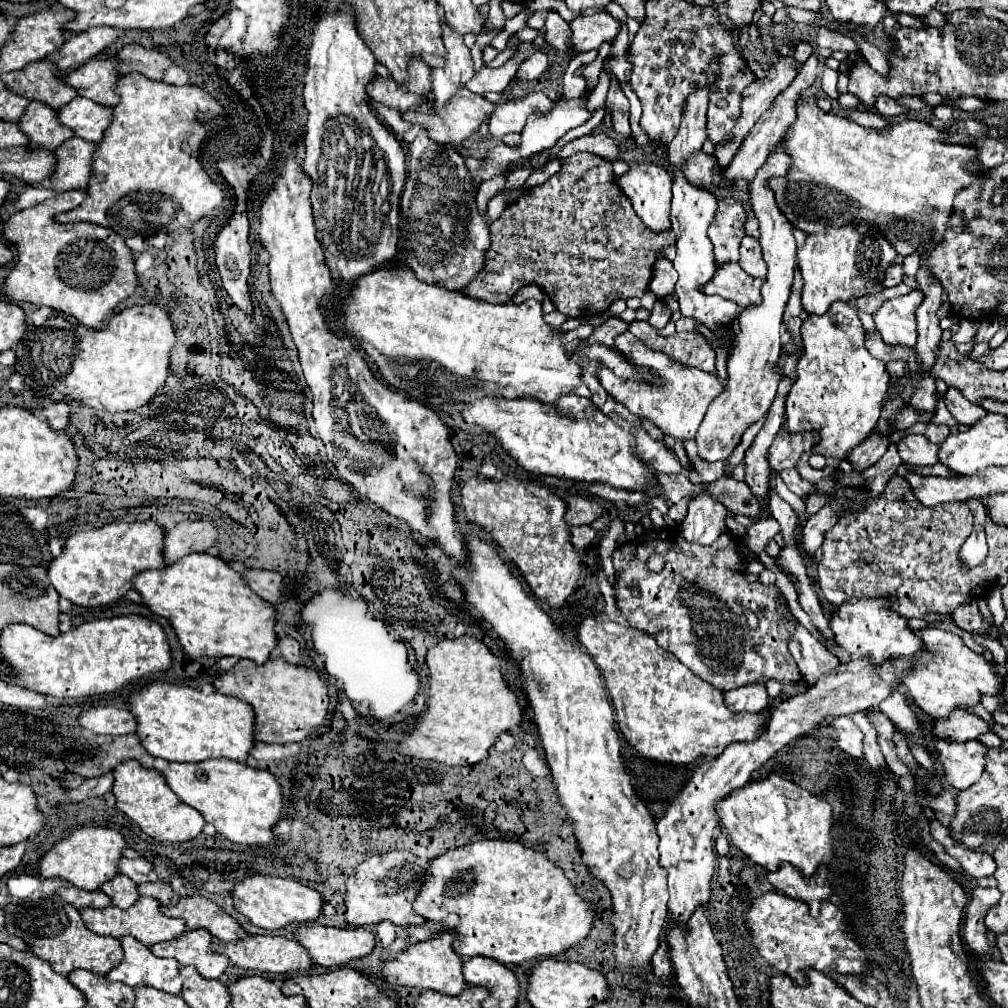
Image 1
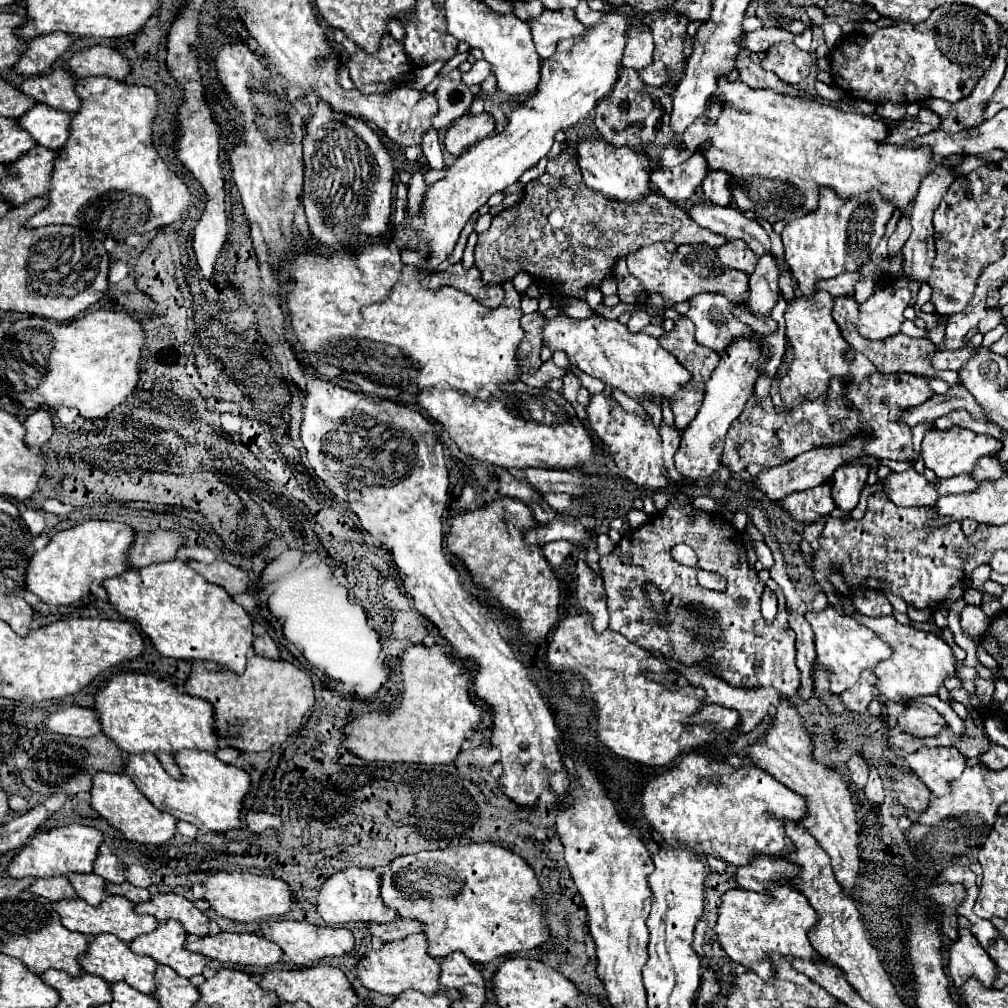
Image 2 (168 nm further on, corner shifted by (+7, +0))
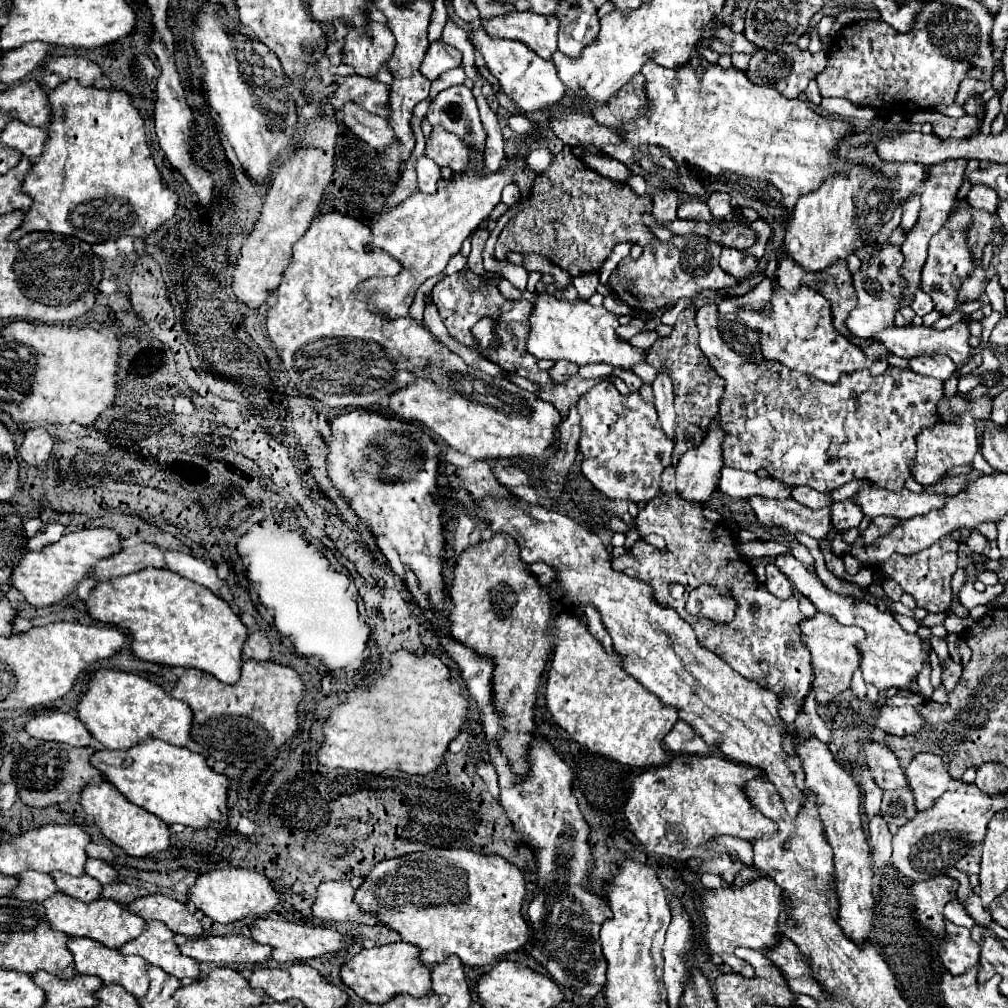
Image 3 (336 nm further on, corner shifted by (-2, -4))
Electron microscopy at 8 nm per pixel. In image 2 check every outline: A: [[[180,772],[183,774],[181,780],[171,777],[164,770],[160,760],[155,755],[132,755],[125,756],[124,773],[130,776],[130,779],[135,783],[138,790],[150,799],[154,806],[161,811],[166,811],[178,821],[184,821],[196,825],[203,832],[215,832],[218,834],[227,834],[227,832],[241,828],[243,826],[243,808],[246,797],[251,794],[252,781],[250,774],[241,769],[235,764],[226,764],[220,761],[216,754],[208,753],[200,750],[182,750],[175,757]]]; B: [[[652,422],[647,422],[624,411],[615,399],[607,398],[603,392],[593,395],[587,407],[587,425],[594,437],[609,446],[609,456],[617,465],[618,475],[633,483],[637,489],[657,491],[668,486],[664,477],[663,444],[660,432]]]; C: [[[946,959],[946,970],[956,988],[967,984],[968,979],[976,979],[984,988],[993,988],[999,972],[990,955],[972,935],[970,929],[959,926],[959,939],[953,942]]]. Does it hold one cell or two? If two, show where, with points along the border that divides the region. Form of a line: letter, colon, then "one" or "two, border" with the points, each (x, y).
A: one
B: one
C: one

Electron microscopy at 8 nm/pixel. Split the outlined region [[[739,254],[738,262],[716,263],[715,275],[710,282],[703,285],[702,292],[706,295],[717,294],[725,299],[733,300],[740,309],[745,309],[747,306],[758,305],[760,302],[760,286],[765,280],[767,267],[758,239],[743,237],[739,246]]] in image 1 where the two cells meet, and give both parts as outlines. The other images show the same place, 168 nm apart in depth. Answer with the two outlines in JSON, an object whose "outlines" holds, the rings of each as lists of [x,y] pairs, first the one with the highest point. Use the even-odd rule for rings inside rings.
{"outlines":[[[[745,236],[739,246],[739,266],[745,273],[765,280],[767,267],[762,255],[760,241],[753,237]]],[[[738,262],[716,263],[715,275],[703,285],[702,292],[733,300],[740,309],[745,309],[760,302],[760,286],[763,281],[745,273]]]]}

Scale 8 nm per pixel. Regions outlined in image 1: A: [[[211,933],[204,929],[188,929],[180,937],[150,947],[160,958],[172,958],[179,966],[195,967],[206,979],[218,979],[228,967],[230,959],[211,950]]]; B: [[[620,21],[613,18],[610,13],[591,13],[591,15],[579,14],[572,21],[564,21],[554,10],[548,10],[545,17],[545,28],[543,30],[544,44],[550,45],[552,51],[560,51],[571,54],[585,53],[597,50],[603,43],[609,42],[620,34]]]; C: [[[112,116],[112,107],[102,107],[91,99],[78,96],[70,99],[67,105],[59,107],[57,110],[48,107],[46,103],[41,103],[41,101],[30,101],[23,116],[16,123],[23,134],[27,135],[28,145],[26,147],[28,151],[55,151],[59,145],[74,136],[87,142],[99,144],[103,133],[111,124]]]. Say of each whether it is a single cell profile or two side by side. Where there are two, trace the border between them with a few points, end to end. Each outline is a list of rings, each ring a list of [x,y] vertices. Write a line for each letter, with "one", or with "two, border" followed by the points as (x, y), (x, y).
A: one
B: two, border (568, 22), (567, 24), (570, 29), (568, 42), (570, 53)
C: two, border (57, 110), (56, 119), (74, 135)

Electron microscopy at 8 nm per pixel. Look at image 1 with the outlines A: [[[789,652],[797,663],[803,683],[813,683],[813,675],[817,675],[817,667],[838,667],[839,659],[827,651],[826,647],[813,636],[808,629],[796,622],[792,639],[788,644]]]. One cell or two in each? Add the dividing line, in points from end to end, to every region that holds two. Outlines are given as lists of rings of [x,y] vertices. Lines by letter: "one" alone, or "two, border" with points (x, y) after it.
A: one

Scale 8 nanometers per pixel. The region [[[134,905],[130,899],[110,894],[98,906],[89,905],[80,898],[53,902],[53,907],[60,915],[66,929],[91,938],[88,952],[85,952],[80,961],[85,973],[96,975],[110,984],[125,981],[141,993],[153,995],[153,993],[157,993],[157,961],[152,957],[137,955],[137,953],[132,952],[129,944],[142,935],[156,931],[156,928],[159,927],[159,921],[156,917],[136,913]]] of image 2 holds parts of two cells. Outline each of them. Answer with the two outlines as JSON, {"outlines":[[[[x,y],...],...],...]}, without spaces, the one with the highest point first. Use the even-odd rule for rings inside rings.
{"outlines":[[[[110,894],[98,906],[89,905],[80,898],[53,902],[53,907],[60,915],[64,927],[69,931],[82,933],[89,938],[94,938],[95,935],[101,933],[109,933],[117,935],[118,939],[127,944],[132,943],[134,939],[140,938],[142,935],[156,931],[156,928],[159,927],[159,921],[156,917],[136,913],[134,905],[130,899]]],[[[101,933],[91,938],[88,952],[85,952],[84,957],[81,957],[80,964],[82,964],[85,973],[105,979],[107,983],[114,984],[119,983],[119,981],[125,981],[132,988],[141,991],[141,993],[149,995],[157,993],[157,961],[152,957],[137,955],[137,953],[132,952],[129,944],[118,939],[117,935]]]]}

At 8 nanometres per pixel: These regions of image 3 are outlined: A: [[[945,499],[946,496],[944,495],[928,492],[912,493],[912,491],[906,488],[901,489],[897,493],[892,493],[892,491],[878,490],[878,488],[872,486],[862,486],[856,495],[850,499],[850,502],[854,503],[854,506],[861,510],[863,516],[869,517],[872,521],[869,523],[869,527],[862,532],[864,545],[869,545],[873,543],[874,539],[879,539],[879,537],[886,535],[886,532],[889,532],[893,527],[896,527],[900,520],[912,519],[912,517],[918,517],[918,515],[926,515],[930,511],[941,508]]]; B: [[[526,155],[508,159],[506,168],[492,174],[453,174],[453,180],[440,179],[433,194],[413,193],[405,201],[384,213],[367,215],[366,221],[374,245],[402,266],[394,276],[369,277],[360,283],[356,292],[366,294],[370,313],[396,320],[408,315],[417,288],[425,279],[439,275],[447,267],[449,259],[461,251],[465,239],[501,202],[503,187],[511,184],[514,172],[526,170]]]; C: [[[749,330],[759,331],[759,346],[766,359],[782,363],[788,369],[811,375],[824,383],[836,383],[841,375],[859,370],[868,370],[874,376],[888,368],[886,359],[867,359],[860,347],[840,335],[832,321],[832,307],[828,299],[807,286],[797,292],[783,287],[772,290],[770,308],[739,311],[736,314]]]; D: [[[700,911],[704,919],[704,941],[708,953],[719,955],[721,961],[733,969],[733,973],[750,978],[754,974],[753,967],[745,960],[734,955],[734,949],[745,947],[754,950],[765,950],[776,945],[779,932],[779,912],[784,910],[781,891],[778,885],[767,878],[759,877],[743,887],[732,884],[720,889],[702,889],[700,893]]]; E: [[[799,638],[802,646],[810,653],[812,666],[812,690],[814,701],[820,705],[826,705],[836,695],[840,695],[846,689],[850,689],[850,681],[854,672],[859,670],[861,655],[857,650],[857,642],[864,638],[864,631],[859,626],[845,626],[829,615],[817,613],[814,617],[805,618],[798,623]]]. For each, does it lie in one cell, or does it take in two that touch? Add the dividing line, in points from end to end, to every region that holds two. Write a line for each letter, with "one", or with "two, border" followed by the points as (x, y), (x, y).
A: two, border (899, 520), (896, 517), (880, 515), (872, 521)
B: one
C: one
D: one
E: one

